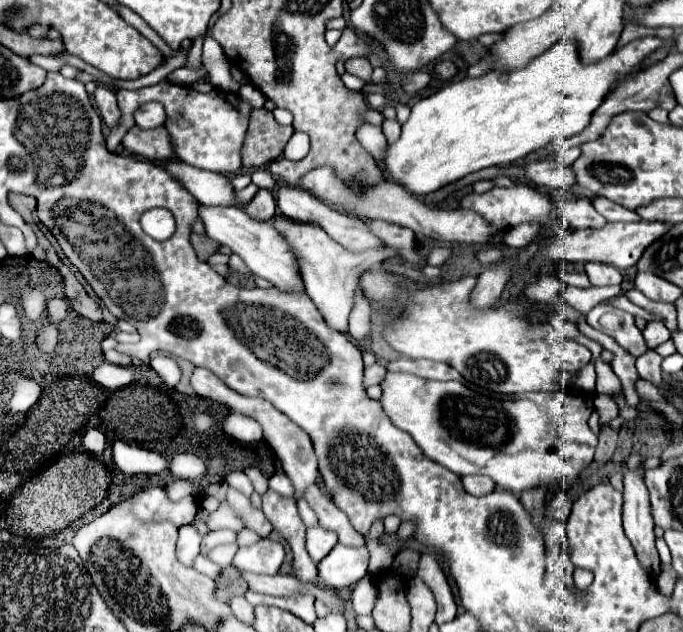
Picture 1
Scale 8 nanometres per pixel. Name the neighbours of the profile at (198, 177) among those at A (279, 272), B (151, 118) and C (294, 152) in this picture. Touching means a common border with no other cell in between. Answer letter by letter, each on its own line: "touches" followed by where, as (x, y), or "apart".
A: touches (217, 205)
B: apart
C: apart

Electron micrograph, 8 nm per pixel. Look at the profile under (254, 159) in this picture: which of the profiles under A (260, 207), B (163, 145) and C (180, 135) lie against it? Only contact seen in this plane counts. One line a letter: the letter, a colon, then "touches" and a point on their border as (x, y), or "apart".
A: apart
B: apart
C: touches (243, 139)

